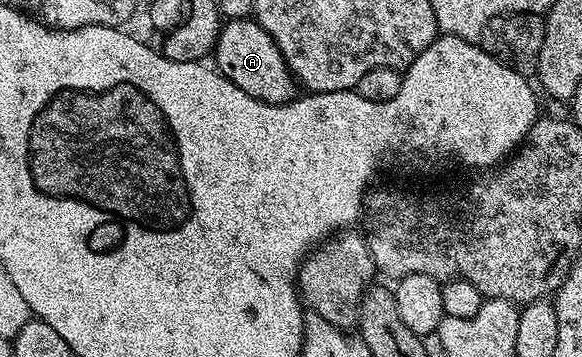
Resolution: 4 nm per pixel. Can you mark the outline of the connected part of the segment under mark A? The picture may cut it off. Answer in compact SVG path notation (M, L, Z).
M252 17L231 18L222 25L215 47L216 58L216 69L220 70L227 80L243 88L247 96L276 106L293 101L295 79L289 65L285 63L283 52L277 46L277 41Z

